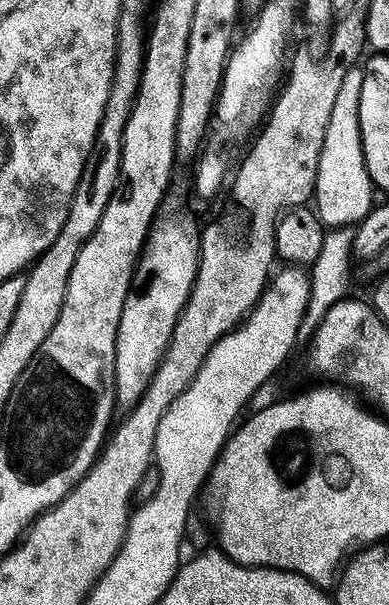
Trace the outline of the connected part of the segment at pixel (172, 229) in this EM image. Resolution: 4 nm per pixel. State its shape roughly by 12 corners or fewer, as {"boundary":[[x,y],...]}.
{"boundary":[[174,194],[120,314],[119,409],[140,402],[194,288],[200,224]]}

